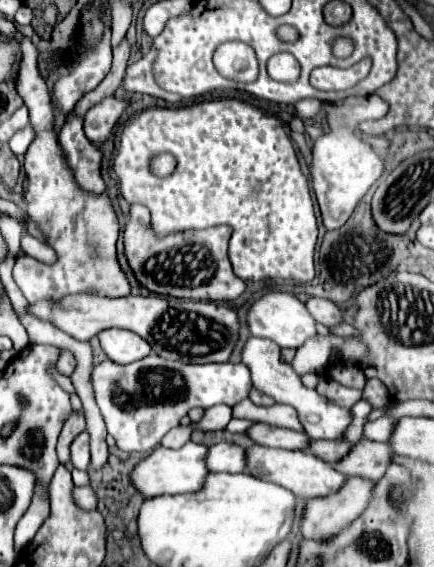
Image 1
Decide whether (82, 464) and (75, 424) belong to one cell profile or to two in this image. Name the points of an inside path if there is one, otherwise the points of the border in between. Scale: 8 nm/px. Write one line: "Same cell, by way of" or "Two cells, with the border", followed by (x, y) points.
Two cells, with the border (70, 461), (70, 444), (72, 444), (74, 438), (76, 438), (76, 436), (78, 436), (80, 432), (85, 431)

